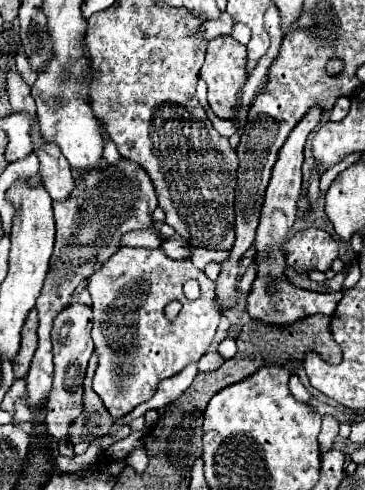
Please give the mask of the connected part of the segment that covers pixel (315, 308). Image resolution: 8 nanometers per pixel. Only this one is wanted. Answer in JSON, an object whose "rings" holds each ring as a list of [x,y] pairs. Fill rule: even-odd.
{"rings":[[[313,106],[305,114],[305,118],[301,118],[301,122],[295,126],[295,130],[291,130],[287,142],[279,150],[277,162],[275,162],[273,172],[271,172],[269,186],[265,190],[265,202],[263,202],[263,208],[261,208],[261,218],[259,218],[257,234],[255,234],[255,248],[257,248],[255,268],[257,268],[257,276],[255,276],[253,288],[247,296],[247,312],[255,320],[291,324],[291,322],[295,322],[295,320],[299,320],[307,314],[327,314],[327,316],[331,316],[335,312],[335,306],[339,304],[339,300],[343,296],[341,292],[319,294],[319,292],[297,288],[285,276],[287,262],[285,262],[285,256],[283,256],[283,246],[285,246],[287,238],[291,236],[291,228],[293,228],[295,214],[297,214],[297,202],[301,198],[303,146],[305,146],[305,140],[307,140],[309,132],[319,124],[321,112],[323,112],[321,106]]]}

